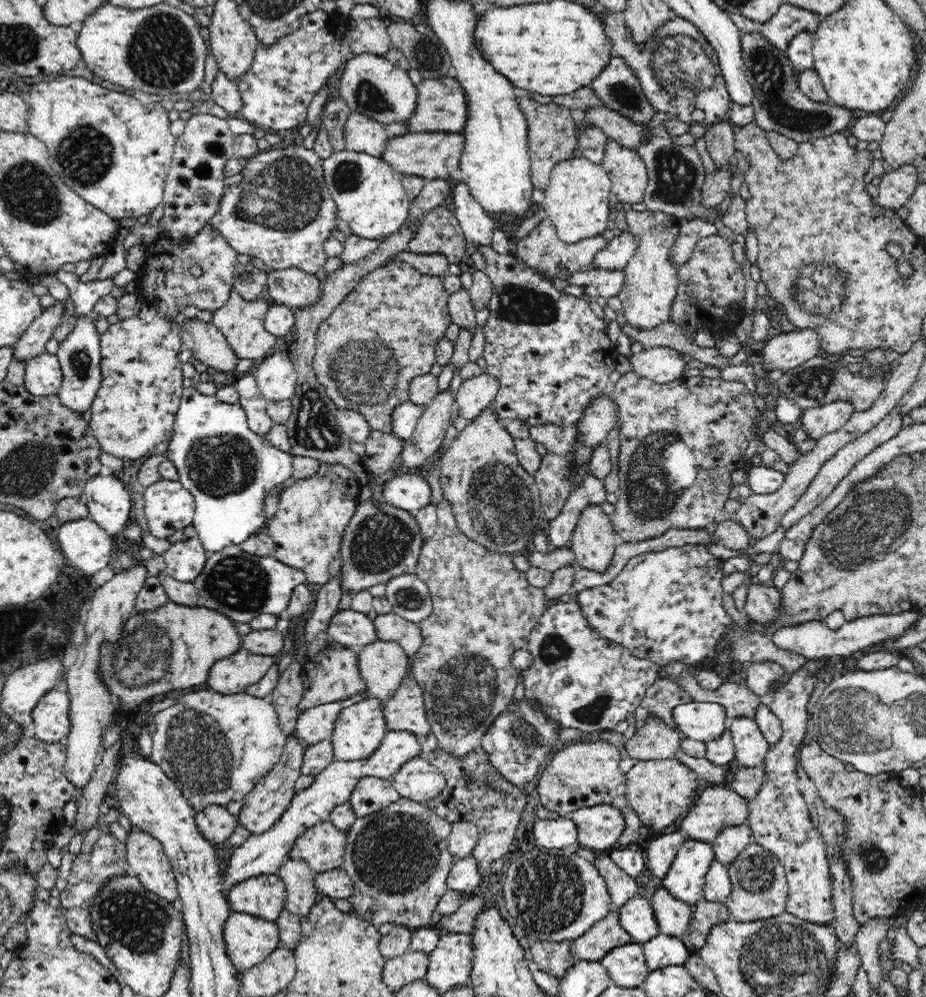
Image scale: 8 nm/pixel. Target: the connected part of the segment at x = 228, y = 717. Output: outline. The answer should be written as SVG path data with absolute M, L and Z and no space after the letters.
M209 688L182 694L170 708L153 716L151 762L156 764L182 791L196 812L210 805L226 805L244 800L279 762L286 737L277 711L266 700L246 693L224 695Z

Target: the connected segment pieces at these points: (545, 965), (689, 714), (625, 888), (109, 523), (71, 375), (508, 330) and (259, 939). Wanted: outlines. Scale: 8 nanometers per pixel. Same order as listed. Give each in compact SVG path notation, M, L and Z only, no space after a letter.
M535 939L530 941L529 947L529 954L532 954L538 969L560 979L576 961L570 950L572 939L560 942Z
M690 702L674 708L674 720L684 736L700 742L722 738L729 730L726 709L716 702Z
M604 853L603 857L594 865L598 867L598 871L602 873L608 883L608 890L615 908L622 909L633 897L638 896L636 879L612 861L608 853Z
M104 470L90 477L84 488L89 517L110 536L119 536L130 519L132 498L122 479Z
M88 316L77 318L74 330L59 343L59 349L55 352L63 372L61 387L57 395L62 404L80 414L91 407L101 385L101 334L94 325L95 323Z
M478 243L475 247L485 258L487 267L484 273L493 285L493 296L489 302L489 318L481 325L481 330L486 340L483 349L483 358L487 362L486 372L494 375L498 381L500 381L500 390L498 390L496 400L494 400L494 404L492 404L495 414L498 414L506 420L512 420L512 418L527 420L527 422L531 424L531 427L550 424L550 422L553 424L561 424L561 426L580 422L583 418L582 414L584 410L592 404L592 400L596 400L598 396L605 394L605 392L611 388L610 374L612 374L616 368L616 350L608 336L607 323L604 321L603 316L597 311L594 305L588 304L587 301L581 298L574 298L574 296L565 293L561 289L560 284L550 280L544 280L540 273L533 271L528 265L524 264L518 256L514 256L513 253L500 254L495 252L491 245L482 245L482 243Z
M233 912L224 928L228 954L238 973L257 965L281 946L276 921Z

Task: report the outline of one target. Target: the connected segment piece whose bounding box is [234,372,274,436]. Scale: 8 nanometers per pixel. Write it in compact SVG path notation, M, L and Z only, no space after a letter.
M252 372L239 376L234 387L238 391L238 403L246 414L249 429L265 436L267 430L270 430L274 424L267 414L268 400L263 397Z

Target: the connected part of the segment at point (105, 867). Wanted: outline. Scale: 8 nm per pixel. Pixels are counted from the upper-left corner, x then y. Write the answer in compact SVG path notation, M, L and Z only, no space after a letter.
M103 835L94 844L92 851L83 853L73 863L69 881L64 891L60 893L63 914L66 916L68 927L71 932L80 934L88 940L98 941L96 933L91 928L91 917L93 914L92 902L104 888L104 884L112 878L131 874L126 858L126 845L120 843L113 835Z

